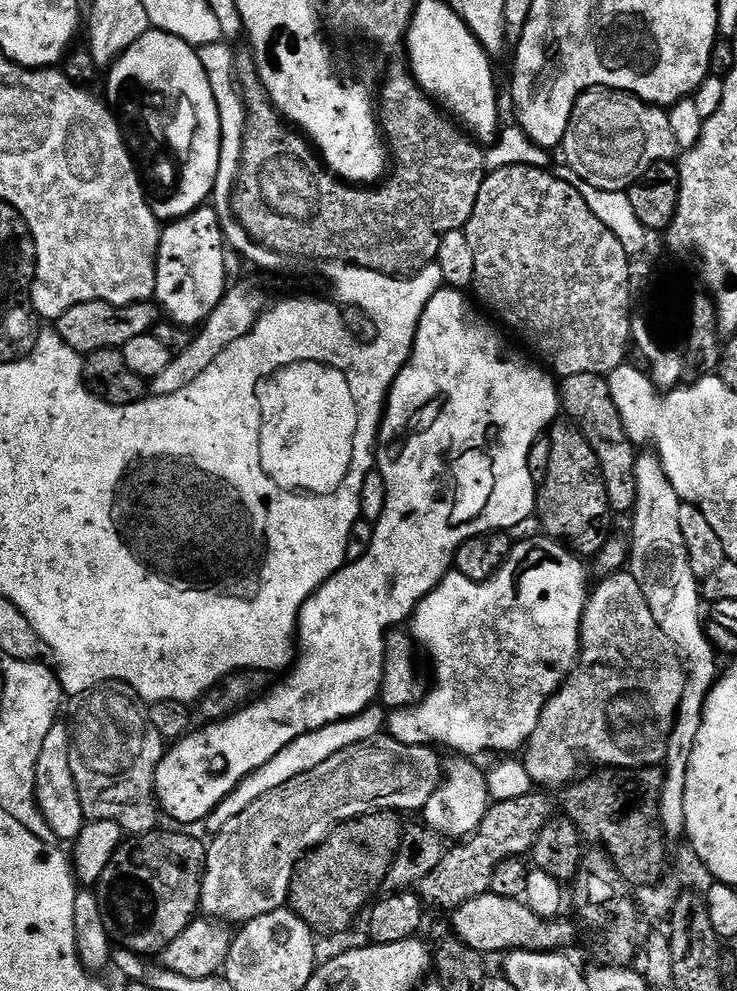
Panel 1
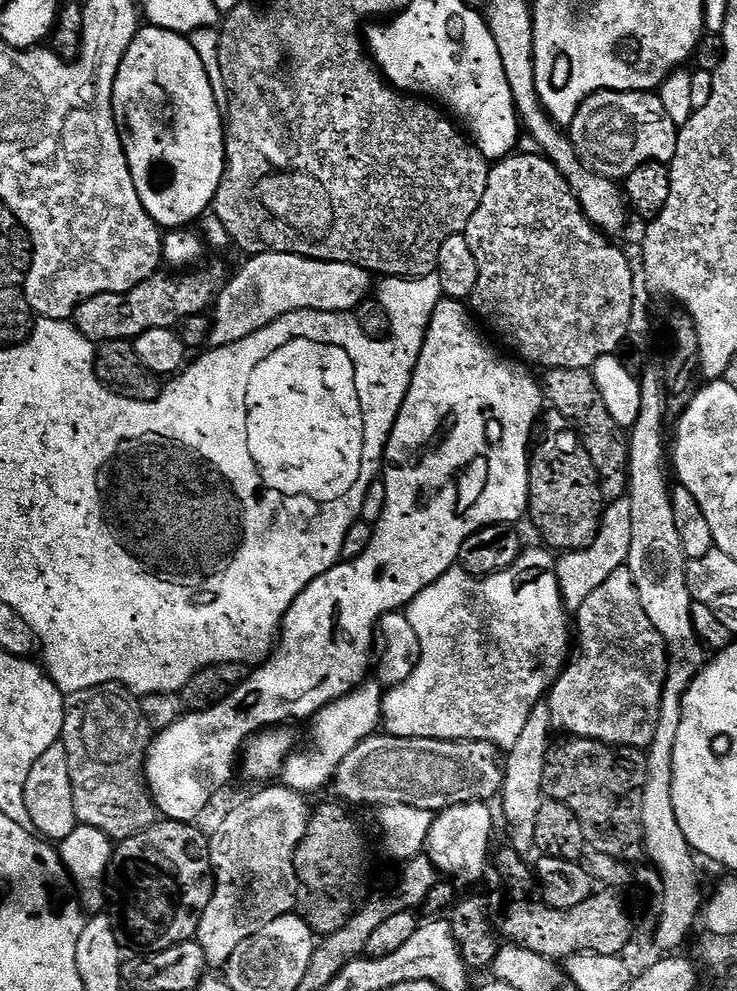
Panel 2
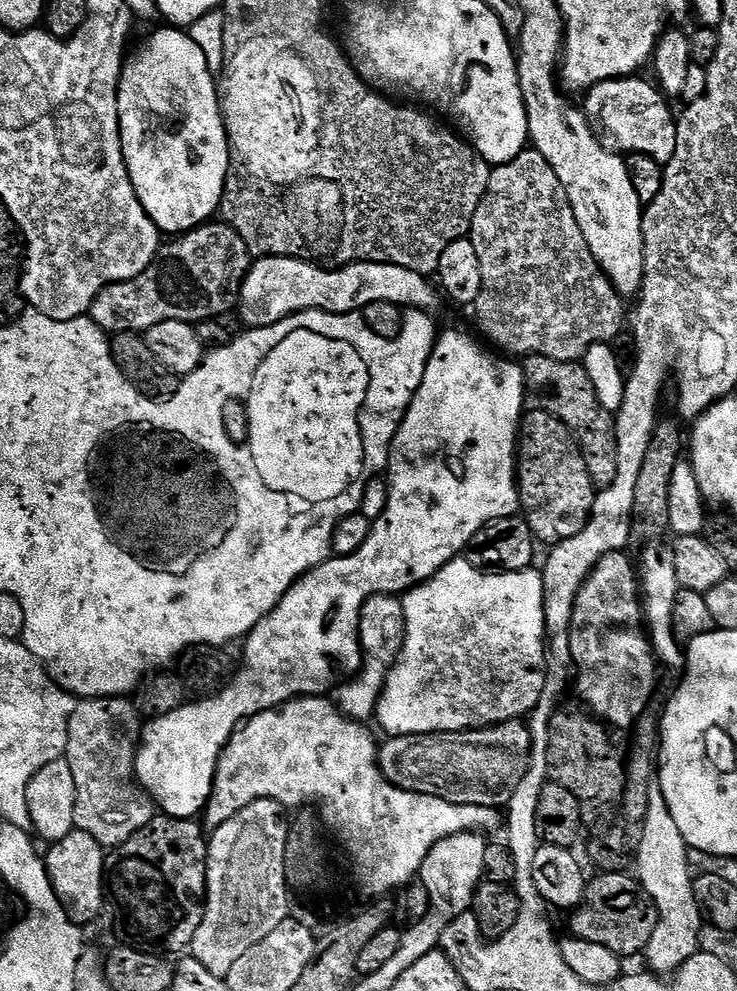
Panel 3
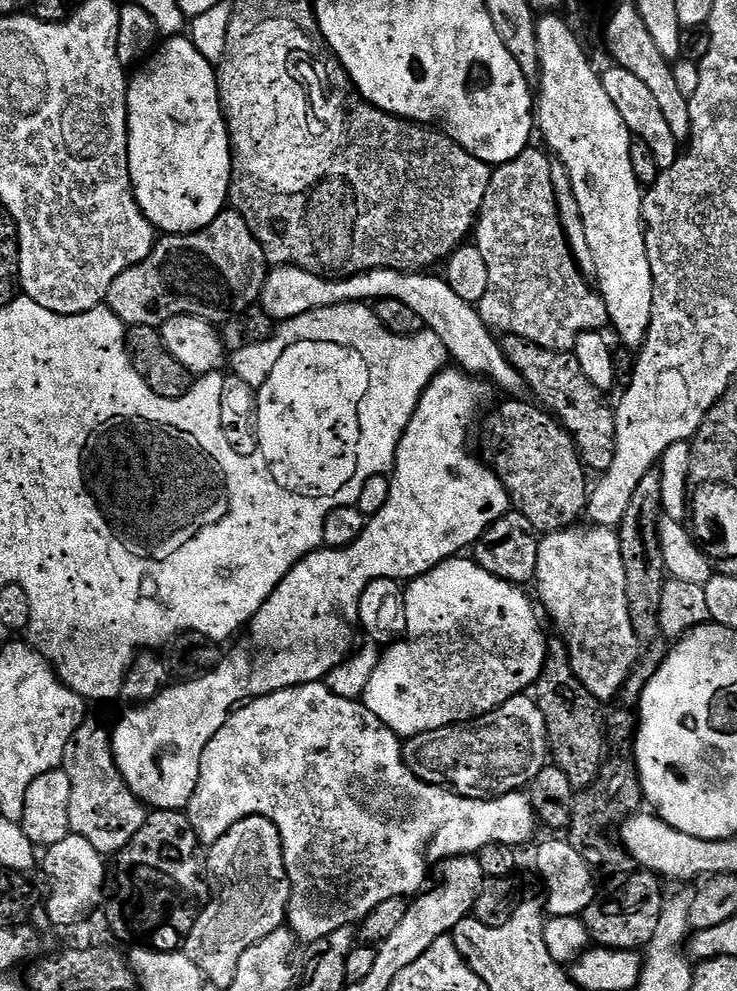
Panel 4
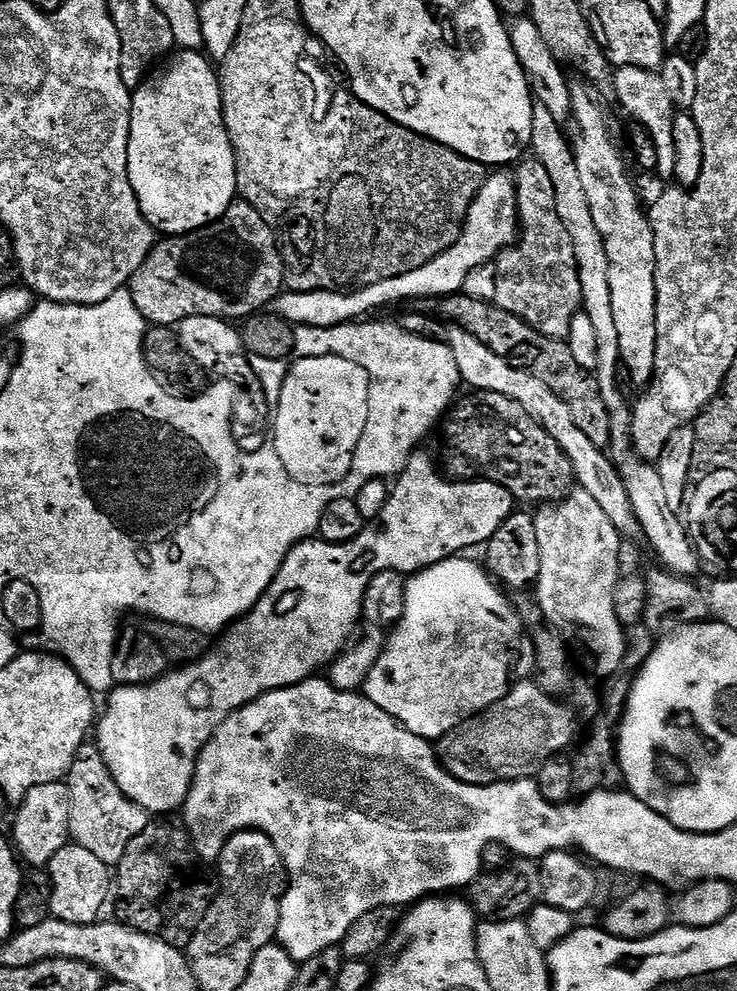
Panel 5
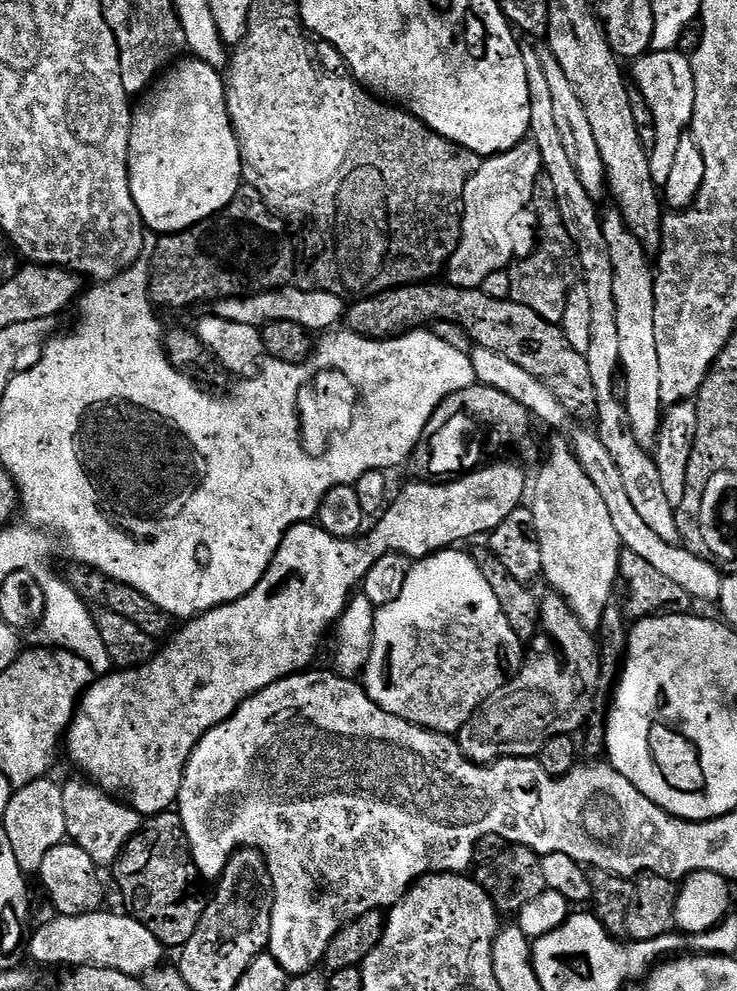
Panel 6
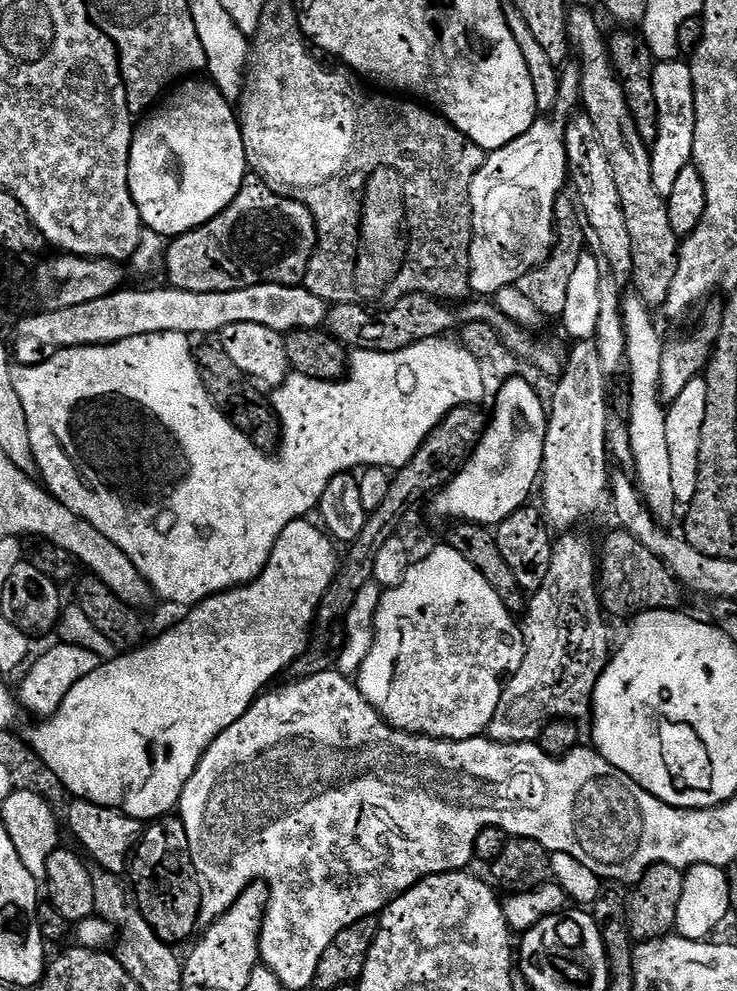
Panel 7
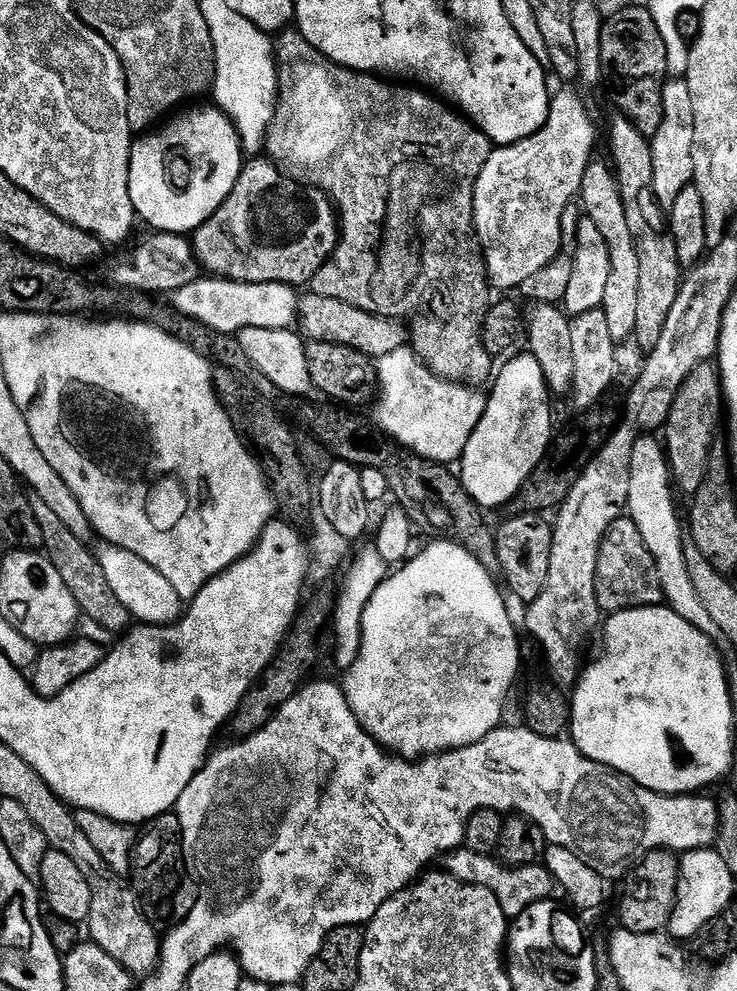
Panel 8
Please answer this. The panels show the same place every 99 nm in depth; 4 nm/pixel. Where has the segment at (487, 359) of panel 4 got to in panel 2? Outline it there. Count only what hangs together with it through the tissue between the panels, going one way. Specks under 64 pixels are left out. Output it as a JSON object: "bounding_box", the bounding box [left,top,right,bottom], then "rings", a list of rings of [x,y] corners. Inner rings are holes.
{"bounding_box":[208,252,374,348],"rings":[[[263,252],[245,261],[240,273],[233,280],[231,277],[220,289],[210,316],[212,329],[208,344],[212,348],[242,342],[242,338],[270,326],[270,322],[291,312],[314,310],[355,313],[357,306],[369,299],[371,292],[368,291],[374,288],[373,273],[356,264],[318,261],[281,252]]]}

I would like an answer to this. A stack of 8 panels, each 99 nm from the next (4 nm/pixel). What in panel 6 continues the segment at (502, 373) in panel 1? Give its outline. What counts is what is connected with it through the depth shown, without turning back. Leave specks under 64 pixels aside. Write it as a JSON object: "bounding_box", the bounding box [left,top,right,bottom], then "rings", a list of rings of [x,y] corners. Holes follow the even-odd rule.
{"bounding_box":[66,464,526,818],"rings":[[[492,464],[481,467],[475,472],[469,472],[463,478],[457,479],[455,482],[411,482],[400,493],[395,493],[394,499],[389,503],[386,511],[375,521],[376,524],[369,530],[368,536],[364,536],[361,540],[348,540],[351,536],[356,536],[364,528],[366,517],[362,506],[358,502],[358,494],[355,487],[351,484],[343,484],[342,486],[334,486],[334,490],[330,490],[330,494],[326,494],[326,498],[322,498],[320,508],[315,514],[315,519],[320,520],[320,528],[316,522],[305,522],[295,524],[291,530],[285,532],[280,548],[274,554],[274,558],[270,562],[270,566],[266,570],[266,574],[258,582],[258,586],[254,586],[254,590],[250,590],[250,594],[246,594],[242,598],[238,598],[229,604],[218,606],[214,610],[204,612],[198,617],[189,619],[188,624],[180,633],[177,631],[175,635],[167,641],[168,645],[161,647],[152,659],[147,660],[144,664],[138,665],[136,668],[126,668],[123,670],[112,670],[107,674],[101,675],[99,678],[93,679],[92,685],[89,686],[87,692],[80,697],[80,703],[76,709],[75,716],[72,717],[72,726],[66,733],[66,752],[72,755],[72,760],[81,768],[83,775],[87,779],[97,783],[105,792],[109,794],[118,794],[119,799],[127,804],[129,808],[139,812],[141,817],[151,818],[159,816],[161,812],[169,811],[180,799],[180,787],[182,786],[182,778],[184,777],[184,767],[188,765],[188,759],[192,757],[193,750],[196,749],[196,744],[201,738],[207,734],[211,728],[218,726],[224,720],[229,720],[232,715],[238,710],[238,706],[242,706],[242,702],[249,700],[255,692],[262,691],[266,686],[270,686],[275,680],[281,680],[283,676],[294,676],[297,672],[307,669],[308,664],[316,656],[316,651],[320,648],[320,643],[324,640],[324,635],[329,635],[330,629],[339,620],[344,607],[347,606],[350,597],[363,585],[366,574],[370,570],[370,566],[374,566],[374,562],[378,562],[378,558],[382,558],[391,552],[397,552],[399,556],[407,556],[409,561],[415,562],[423,560],[424,557],[432,555],[433,552],[442,552],[451,549],[459,540],[468,540],[471,536],[480,536],[483,534],[491,534],[497,526],[506,518],[510,518],[510,514],[515,508],[521,507],[523,498],[526,496],[526,484],[524,488],[524,472],[516,464]]]}

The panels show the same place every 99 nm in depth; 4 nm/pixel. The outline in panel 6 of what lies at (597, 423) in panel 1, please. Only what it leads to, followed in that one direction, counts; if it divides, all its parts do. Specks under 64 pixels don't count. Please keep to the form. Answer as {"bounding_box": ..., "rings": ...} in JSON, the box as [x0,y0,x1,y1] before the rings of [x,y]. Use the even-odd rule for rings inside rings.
{"bounding_box":[346,282,596,422],"rings":[[[421,282],[404,284],[401,288],[391,288],[389,292],[380,292],[377,296],[357,299],[349,303],[346,308],[347,331],[370,340],[391,340],[403,336],[406,332],[427,329],[438,322],[450,322],[462,326],[462,330],[466,330],[475,347],[494,350],[494,354],[510,358],[514,366],[522,366],[526,374],[534,374],[534,378],[538,378],[538,382],[542,382],[542,386],[546,386],[546,390],[550,390],[554,398],[562,402],[569,417],[577,416],[580,420],[590,420],[590,422],[596,420],[596,391],[594,382],[590,382],[587,355],[574,350],[574,346],[566,342],[566,334],[559,324],[546,322],[546,318],[534,314],[530,306],[522,306],[517,300],[490,298],[490,294],[486,294],[480,288],[459,288],[447,282]]]}

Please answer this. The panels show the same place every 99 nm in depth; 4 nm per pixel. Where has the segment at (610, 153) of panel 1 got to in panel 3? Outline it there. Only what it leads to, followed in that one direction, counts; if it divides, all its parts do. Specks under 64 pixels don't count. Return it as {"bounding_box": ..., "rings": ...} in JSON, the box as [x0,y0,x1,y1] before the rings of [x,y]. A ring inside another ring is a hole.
{"bounding_box":[582,79,677,165],"rings":[[[640,79],[604,80],[601,84],[587,89],[582,108],[589,121],[600,120],[601,126],[616,139],[617,149],[628,154],[648,155],[660,165],[666,165],[670,158],[674,158],[677,117],[674,112],[672,116],[671,110],[668,109],[669,101],[659,87],[655,83],[647,84]]]}

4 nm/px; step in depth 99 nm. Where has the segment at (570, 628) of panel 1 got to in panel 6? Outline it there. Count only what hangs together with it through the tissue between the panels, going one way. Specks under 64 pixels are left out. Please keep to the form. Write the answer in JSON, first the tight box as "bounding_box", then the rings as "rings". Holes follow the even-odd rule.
{"bounding_box":[362,550,522,734],"rings":[[[460,550],[433,552],[415,561],[406,574],[402,594],[390,606],[377,608],[374,642],[362,673],[364,691],[382,710],[430,732],[445,734],[459,733],[460,727],[505,687],[504,668],[515,662],[522,648],[475,559],[456,551]]]}

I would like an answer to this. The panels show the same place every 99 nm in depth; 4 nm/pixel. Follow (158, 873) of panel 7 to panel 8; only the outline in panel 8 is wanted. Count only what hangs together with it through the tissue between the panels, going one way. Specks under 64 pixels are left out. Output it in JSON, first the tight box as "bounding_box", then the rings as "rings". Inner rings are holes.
{"bounding_box":[130,815,194,930],"rings":[[[176,815],[160,816],[143,829],[136,841],[136,849],[132,851],[130,883],[140,898],[144,917],[157,930],[176,928],[188,917],[192,909],[194,881],[184,861],[184,839]]]}

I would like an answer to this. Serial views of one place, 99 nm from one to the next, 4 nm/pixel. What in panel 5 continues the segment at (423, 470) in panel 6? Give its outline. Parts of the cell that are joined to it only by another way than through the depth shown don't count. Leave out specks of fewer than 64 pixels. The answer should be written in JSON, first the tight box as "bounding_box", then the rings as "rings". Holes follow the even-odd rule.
{"bounding_box":[443,390,574,506],"rings":[[[475,390],[467,393],[469,396],[461,395],[458,402],[453,403],[443,417],[444,436],[448,441],[444,444],[444,468],[443,471],[449,477],[455,478],[457,481],[462,480],[493,480],[498,486],[502,486],[512,495],[513,501],[522,503],[524,506],[532,506],[528,504],[536,504],[535,506],[543,506],[545,504],[554,504],[557,500],[563,500],[569,492],[574,488],[574,477],[572,467],[570,466],[570,458],[566,458],[566,454],[562,450],[562,446],[558,446],[558,442],[551,434],[546,431],[534,418],[530,418],[530,414],[526,414],[526,410],[522,410],[522,406],[518,406],[518,402],[514,402],[514,398],[510,398],[506,394],[494,394],[493,392],[477,392]]]}

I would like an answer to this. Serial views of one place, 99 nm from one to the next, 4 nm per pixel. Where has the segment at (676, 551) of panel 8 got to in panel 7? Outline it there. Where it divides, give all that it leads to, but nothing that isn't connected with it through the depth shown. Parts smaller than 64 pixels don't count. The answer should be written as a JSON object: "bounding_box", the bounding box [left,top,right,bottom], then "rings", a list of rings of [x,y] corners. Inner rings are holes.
{"bounding_box":[622,294,678,525],"rings":[[[635,294],[625,295],[622,300],[622,311],[624,313],[624,333],[626,334],[626,369],[628,368],[628,396],[632,401],[628,404],[628,416],[626,423],[630,434],[630,450],[634,454],[634,480],[638,485],[639,493],[649,512],[656,517],[661,525],[668,523],[676,516],[678,505],[674,498],[674,489],[670,475],[670,449],[666,442],[666,408],[660,399],[660,371],[662,370],[662,354],[664,353],[665,341],[660,340],[660,332],[652,321],[653,309],[649,308],[642,298]]]}

